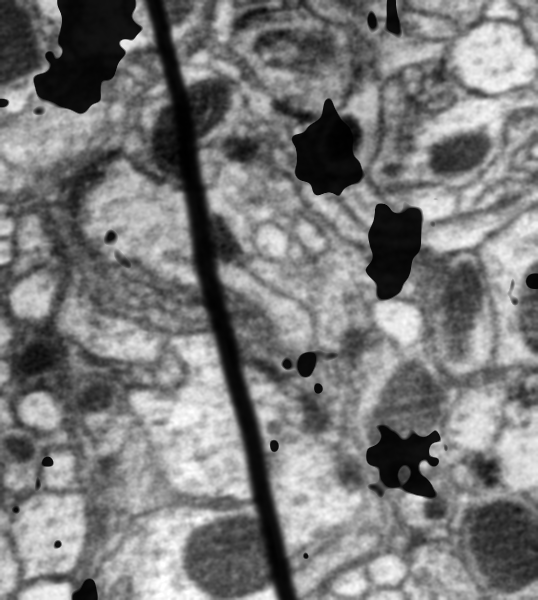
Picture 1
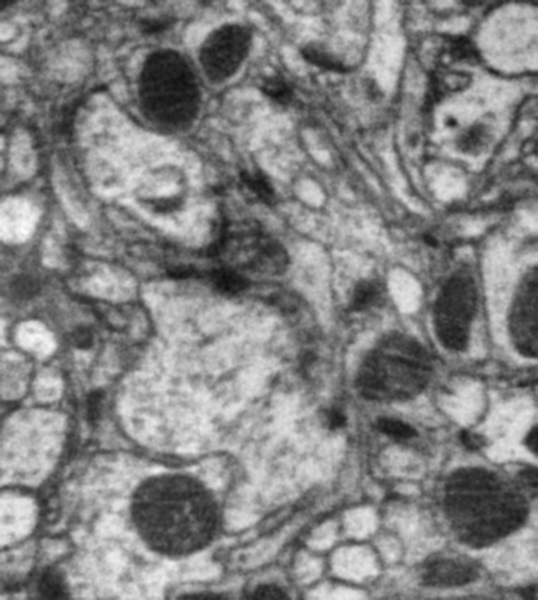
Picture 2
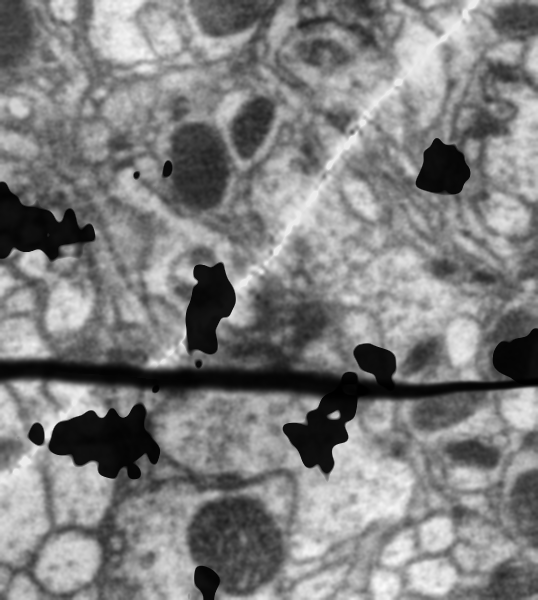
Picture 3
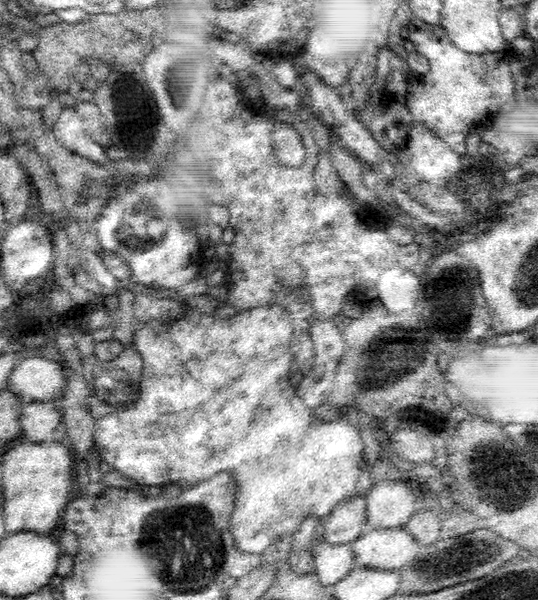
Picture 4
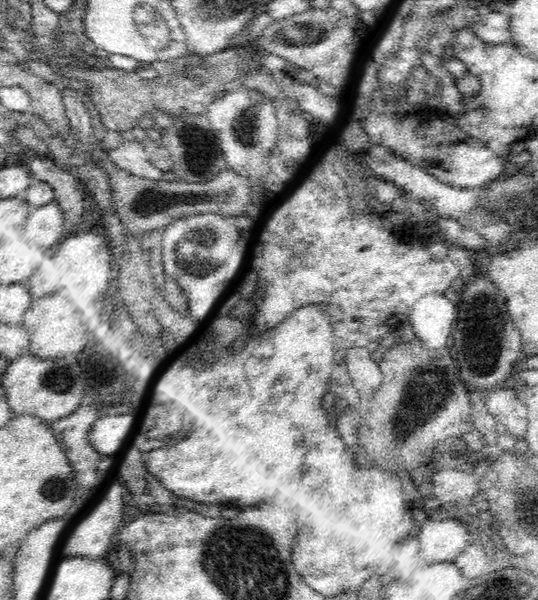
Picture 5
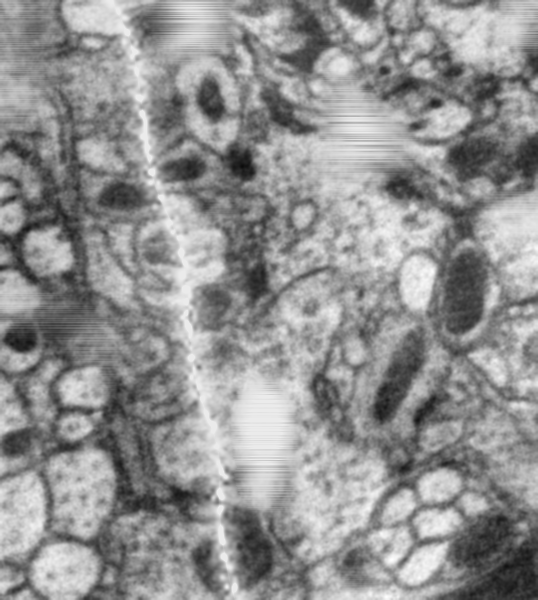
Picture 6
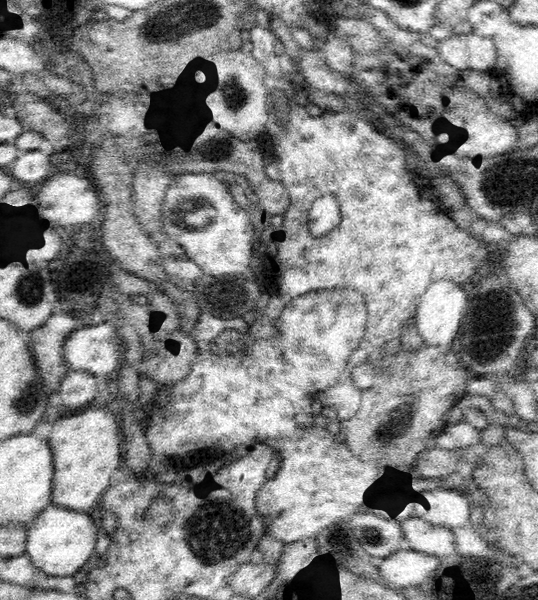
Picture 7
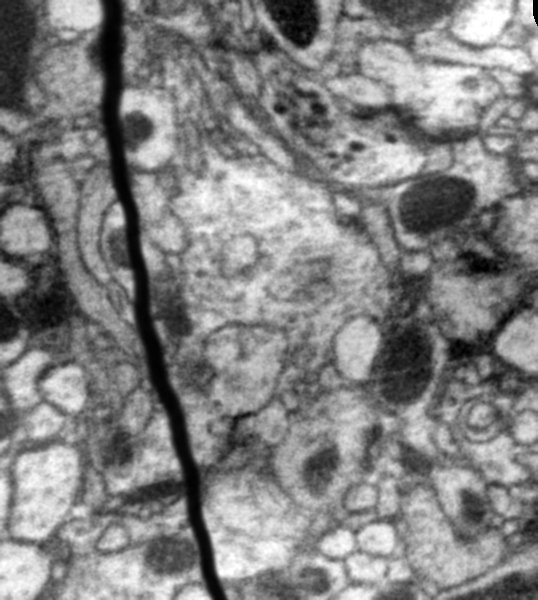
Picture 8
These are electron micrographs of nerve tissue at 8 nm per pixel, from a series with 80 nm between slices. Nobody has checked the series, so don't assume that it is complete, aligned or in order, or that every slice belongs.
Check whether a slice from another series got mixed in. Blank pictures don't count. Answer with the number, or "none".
none

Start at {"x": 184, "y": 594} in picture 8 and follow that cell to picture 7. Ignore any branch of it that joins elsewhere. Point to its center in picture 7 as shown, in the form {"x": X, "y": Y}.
{"x": 254, "y": 580}

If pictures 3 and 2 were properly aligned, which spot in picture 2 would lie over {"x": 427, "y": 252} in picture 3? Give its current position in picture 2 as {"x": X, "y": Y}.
{"x": 374, "y": 205}

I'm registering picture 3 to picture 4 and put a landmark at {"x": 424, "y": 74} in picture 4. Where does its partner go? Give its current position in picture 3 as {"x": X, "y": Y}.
{"x": 505, "y": 125}

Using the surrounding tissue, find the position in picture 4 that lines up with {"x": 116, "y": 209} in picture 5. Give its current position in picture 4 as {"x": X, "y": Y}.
{"x": 58, "y": 196}

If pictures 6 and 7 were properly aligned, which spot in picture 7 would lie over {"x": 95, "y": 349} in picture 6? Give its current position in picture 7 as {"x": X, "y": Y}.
{"x": 103, "y": 308}

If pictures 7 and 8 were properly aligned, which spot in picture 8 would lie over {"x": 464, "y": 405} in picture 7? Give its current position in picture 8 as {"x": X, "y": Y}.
{"x": 383, "y": 438}

